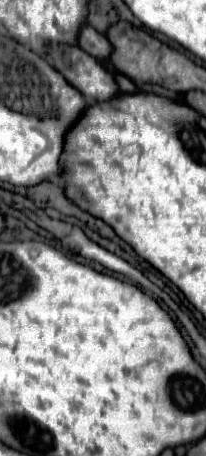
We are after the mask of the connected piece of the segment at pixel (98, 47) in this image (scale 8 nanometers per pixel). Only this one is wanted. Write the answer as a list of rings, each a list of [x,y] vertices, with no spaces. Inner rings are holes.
[[[88,23],[82,25],[82,33],[78,35],[78,45],[86,49],[90,55],[94,55],[96,59],[106,59],[110,57],[110,51],[112,51],[108,39],[102,33],[98,33],[94,27],[90,27]]]

